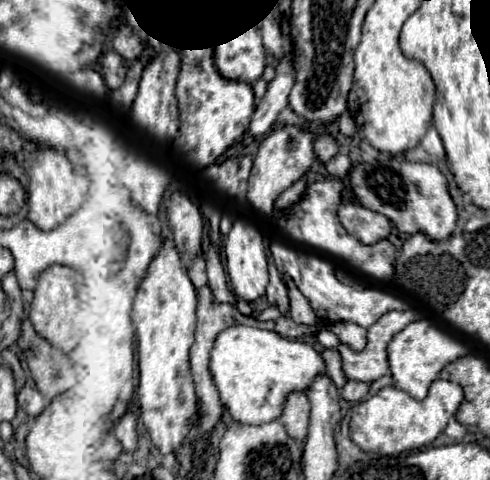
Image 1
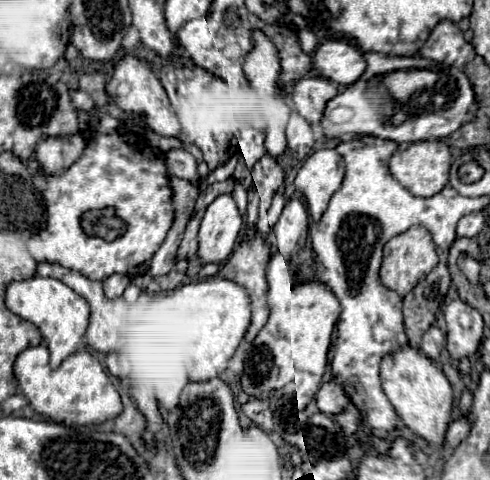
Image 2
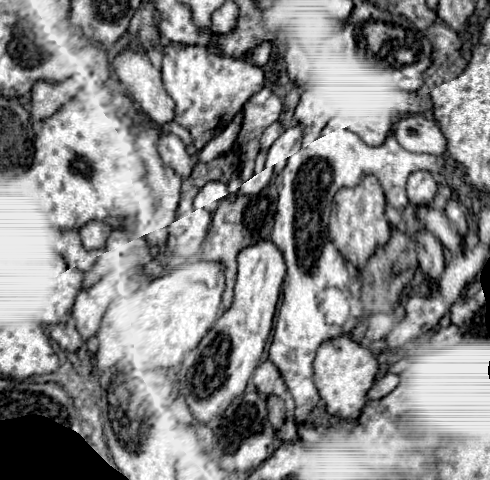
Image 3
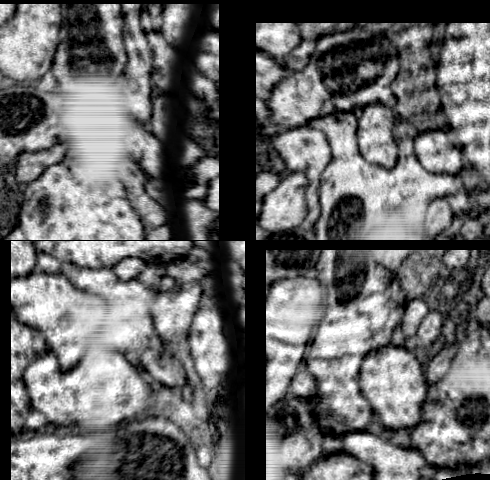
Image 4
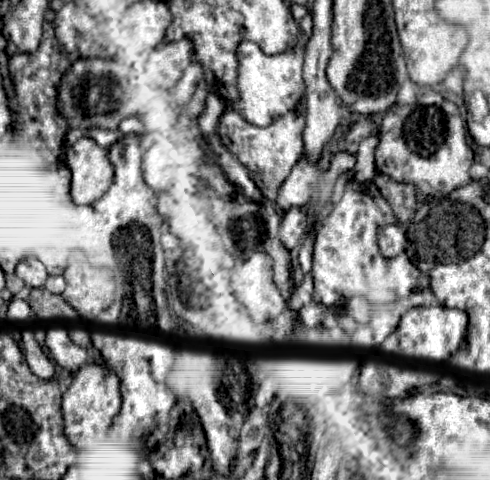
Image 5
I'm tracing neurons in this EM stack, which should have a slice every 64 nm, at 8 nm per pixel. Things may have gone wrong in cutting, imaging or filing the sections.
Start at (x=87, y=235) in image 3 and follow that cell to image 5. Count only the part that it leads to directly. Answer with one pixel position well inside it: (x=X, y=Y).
(x=362, y=311)

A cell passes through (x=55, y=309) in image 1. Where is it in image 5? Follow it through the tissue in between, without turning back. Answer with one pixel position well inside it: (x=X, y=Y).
(x=90, y=291)

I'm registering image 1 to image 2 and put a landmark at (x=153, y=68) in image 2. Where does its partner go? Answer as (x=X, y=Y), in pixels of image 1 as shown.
(x=258, y=153)

